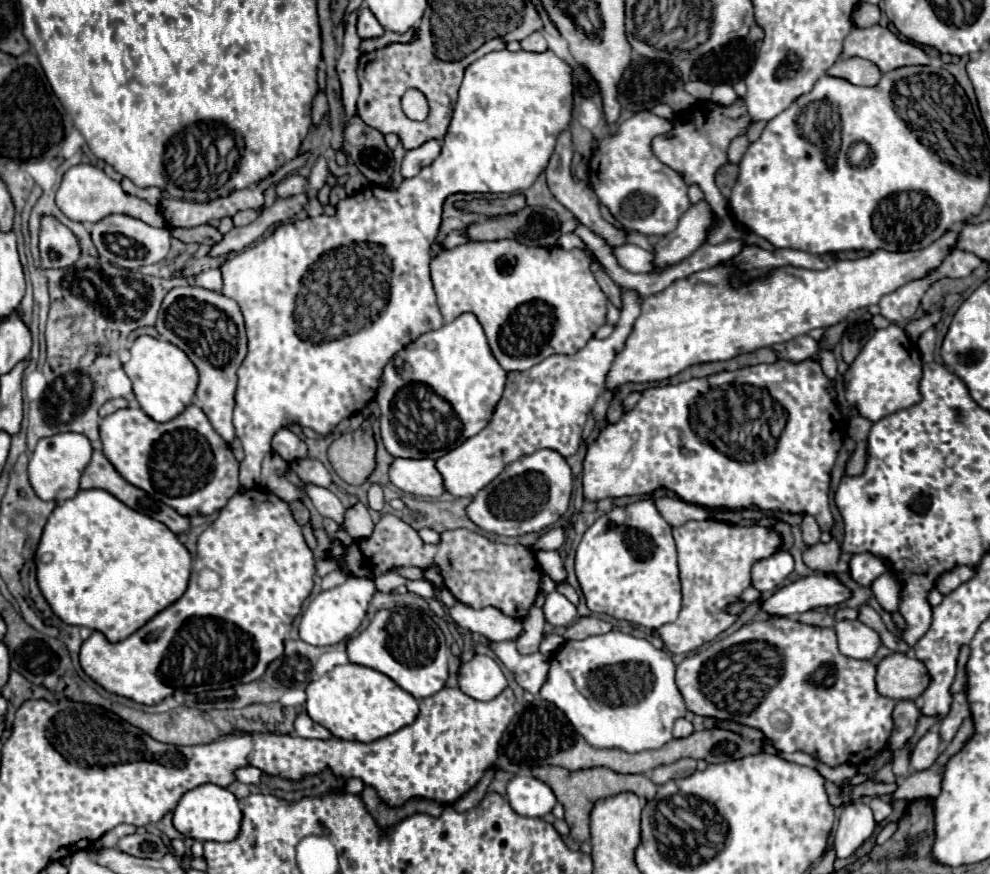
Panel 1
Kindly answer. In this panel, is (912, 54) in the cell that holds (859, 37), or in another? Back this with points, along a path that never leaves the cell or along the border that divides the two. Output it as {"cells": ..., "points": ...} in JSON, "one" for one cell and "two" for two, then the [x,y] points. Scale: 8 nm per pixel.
{"cells":"one","points":[[876,32],[887,35]]}

